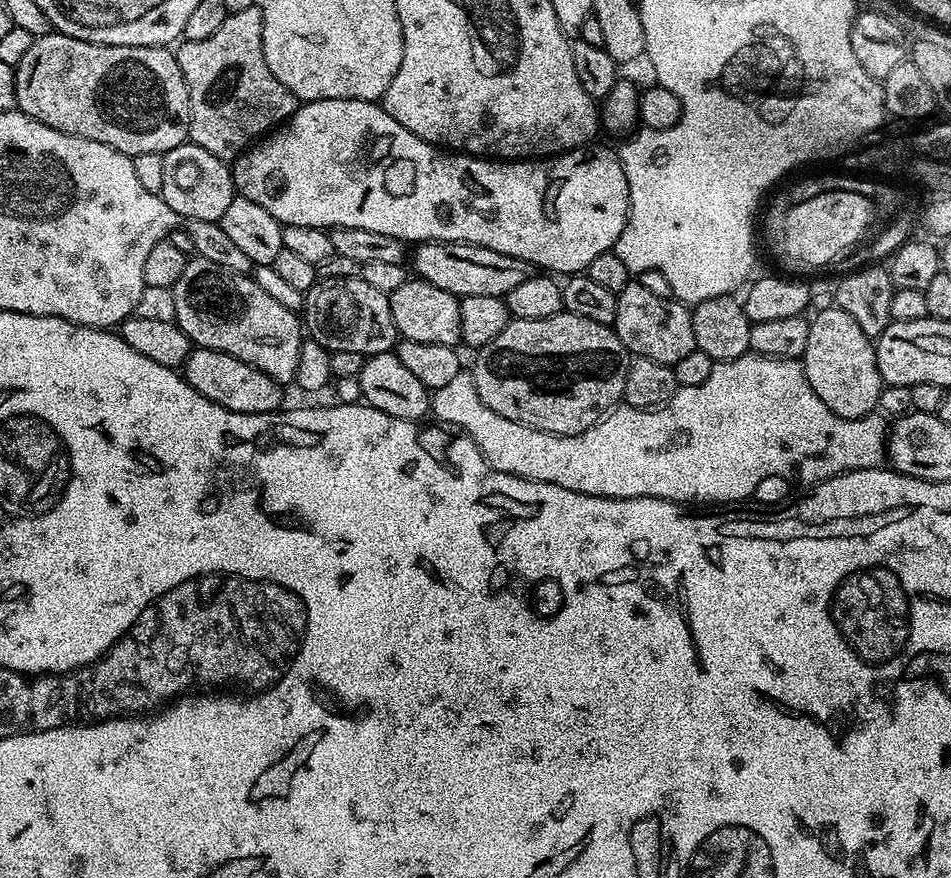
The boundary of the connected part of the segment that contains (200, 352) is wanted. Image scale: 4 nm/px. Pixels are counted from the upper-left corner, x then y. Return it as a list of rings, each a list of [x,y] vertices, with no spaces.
[[[193,347],[182,365],[182,372],[190,386],[198,390],[198,394],[210,398],[231,412],[262,414],[277,411],[283,405],[280,403],[284,400],[285,389],[277,380],[270,378],[262,370],[218,350]]]

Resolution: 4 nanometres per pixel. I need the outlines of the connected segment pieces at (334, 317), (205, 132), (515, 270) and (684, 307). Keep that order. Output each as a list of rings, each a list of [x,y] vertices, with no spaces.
[[[360,276],[321,279],[310,286],[310,290],[304,293],[302,324],[311,340],[330,353],[351,350],[353,354],[362,354],[367,358],[391,352],[398,343],[388,293],[370,286],[370,282]]]
[[[259,7],[231,13],[226,22],[222,22],[222,26],[210,34],[210,38],[184,40],[175,53],[190,98],[188,140],[202,146],[202,150],[210,150],[210,154],[219,160],[235,161],[240,153],[247,152],[261,137],[296,113],[296,95],[286,90],[286,86],[282,86],[282,82],[270,74],[270,66],[266,66],[266,58],[262,54],[262,11]]]
[[[420,242],[410,252],[410,268],[419,279],[439,286],[457,298],[470,294],[503,296],[510,294],[521,282],[534,274],[534,266],[522,258],[510,258],[510,254],[498,254],[498,250],[486,250],[477,244],[455,244],[454,242]]]
[[[628,283],[616,293],[618,314],[614,331],[622,346],[626,346],[633,357],[641,356],[654,362],[674,365],[681,358],[686,358],[686,354],[697,351],[696,339],[689,305],[664,296],[659,296],[654,289],[644,284]]]

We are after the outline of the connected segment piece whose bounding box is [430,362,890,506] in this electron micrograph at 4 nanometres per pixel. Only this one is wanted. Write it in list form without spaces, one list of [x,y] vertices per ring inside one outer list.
[[[780,362],[772,366],[776,368],[736,367],[740,366],[713,367],[710,378],[706,378],[706,382],[702,382],[702,386],[677,387],[676,393],[671,396],[666,406],[651,410],[617,406],[603,420],[598,421],[594,426],[590,426],[590,430],[586,430],[582,434],[574,434],[573,436],[559,436],[558,434],[550,434],[549,432],[540,432],[537,428],[528,428],[524,424],[510,422],[510,418],[502,418],[502,414],[494,414],[494,410],[487,408],[482,402],[482,398],[478,398],[476,383],[471,371],[468,370],[460,371],[448,385],[435,389],[431,393],[430,412],[433,417],[436,415],[440,419],[437,421],[441,425],[451,426],[453,429],[466,433],[476,443],[478,450],[484,455],[486,462],[494,470],[502,470],[506,474],[521,476],[527,480],[537,480],[538,482],[550,482],[558,486],[566,486],[566,490],[574,490],[582,494],[590,494],[591,496],[613,496],[614,498],[642,498],[643,496],[649,496],[650,498],[672,500],[681,506],[732,506],[737,502],[747,501],[753,495],[758,482],[762,478],[767,478],[771,475],[781,475],[782,478],[786,478],[788,481],[795,482],[796,484],[798,482],[804,484],[803,486],[811,486],[813,484],[821,484],[829,476],[841,476],[843,472],[853,472],[854,470],[862,470],[863,468],[878,468],[885,463],[886,445],[890,431],[885,417],[880,414],[873,414],[871,416],[863,416],[857,420],[847,420],[838,414],[834,414],[826,406],[826,402],[822,402],[822,398],[818,398],[818,394],[814,394],[814,390],[804,373],[803,363]]]

